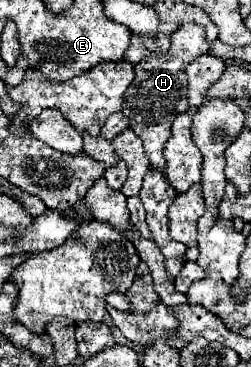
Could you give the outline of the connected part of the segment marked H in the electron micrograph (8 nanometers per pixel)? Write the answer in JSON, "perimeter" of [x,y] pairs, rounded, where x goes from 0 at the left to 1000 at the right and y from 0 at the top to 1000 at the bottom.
{"perimeter":[[[773,60],[749,71],[717,71],[717,82],[685,93],[677,114],[685,125],[669,147],[598,147],[590,158],[574,158],[574,169],[550,169],[534,180],[542,207],[526,218],[526,234],[510,234],[494,256],[494,289],[486,289],[486,311],[518,327],[518,349],[574,387],[574,409],[606,441],[606,458],[629,463],[661,463],[653,452],[661,436],[645,425],[645,409],[661,381],[677,376],[677,343],[701,311],[749,300],[749,262],[741,262],[749,229],[741,229],[733,180],[765,169],[781,153],[829,142],[837,125],[813,109],[813,76]]]}

